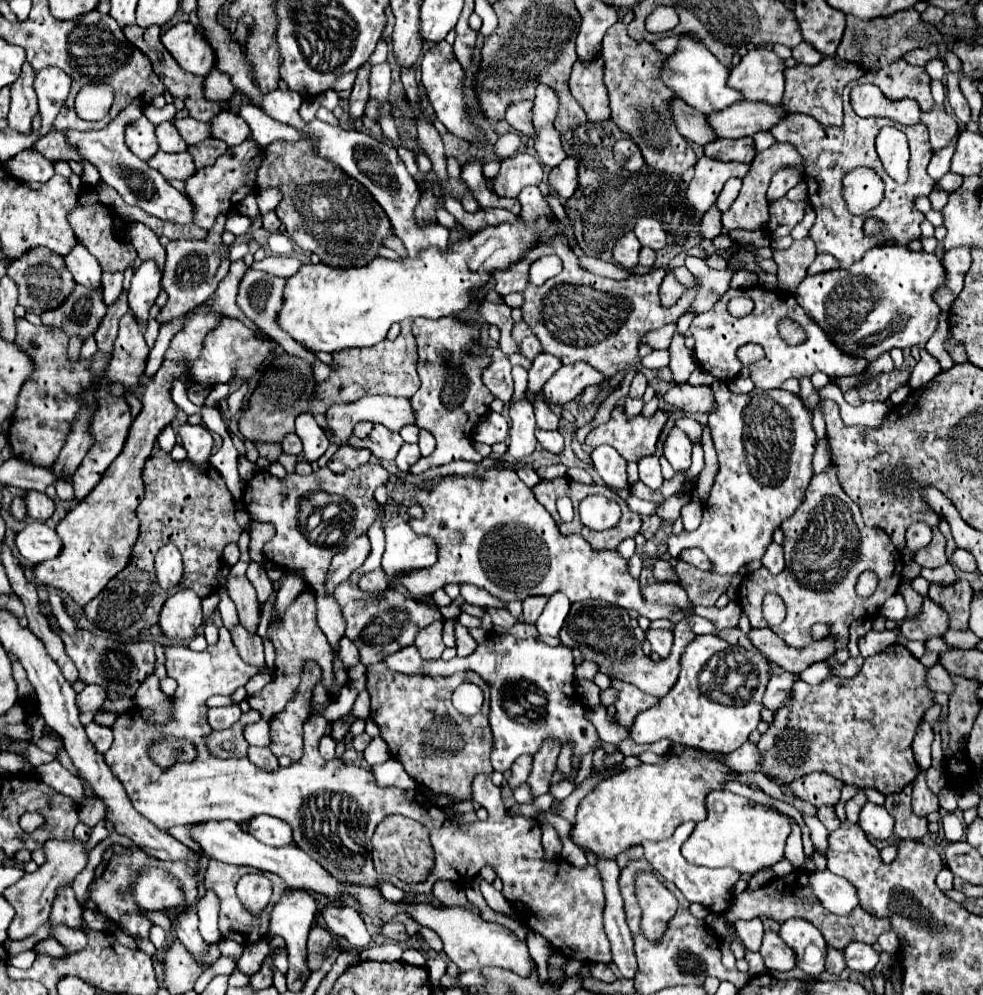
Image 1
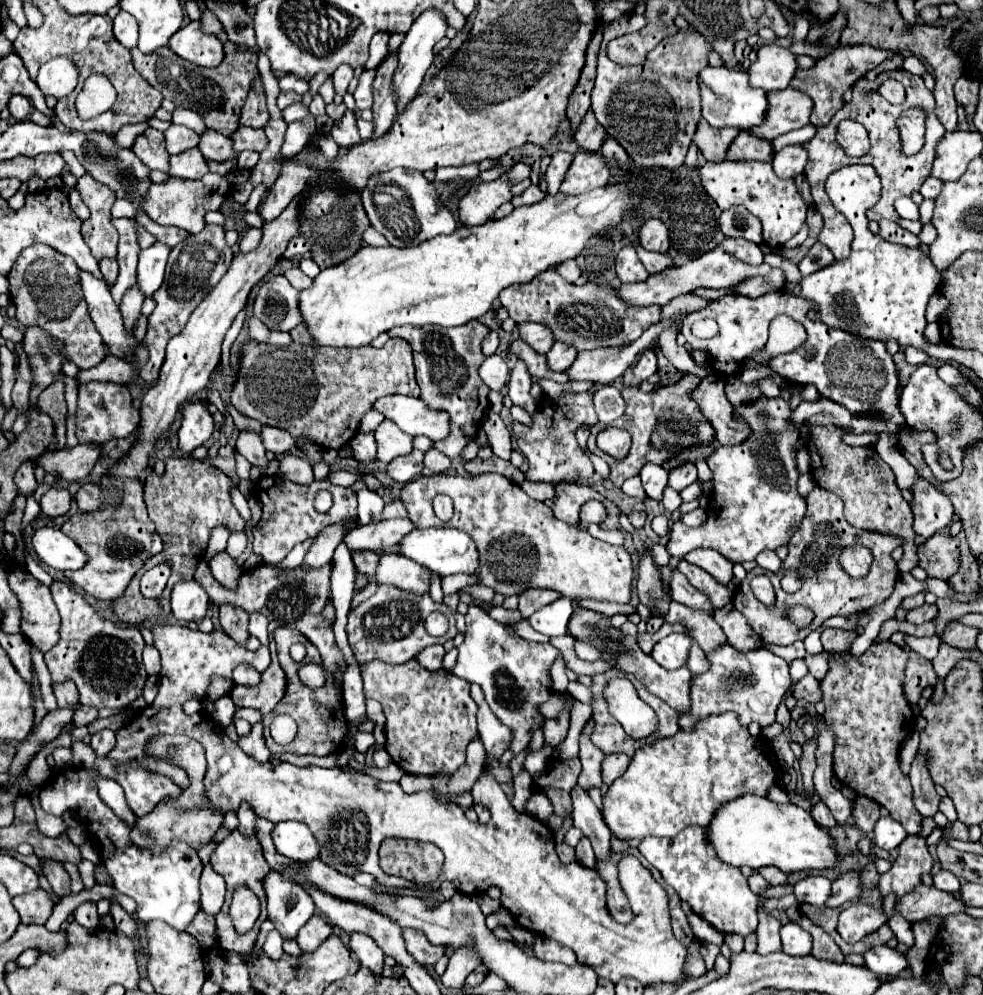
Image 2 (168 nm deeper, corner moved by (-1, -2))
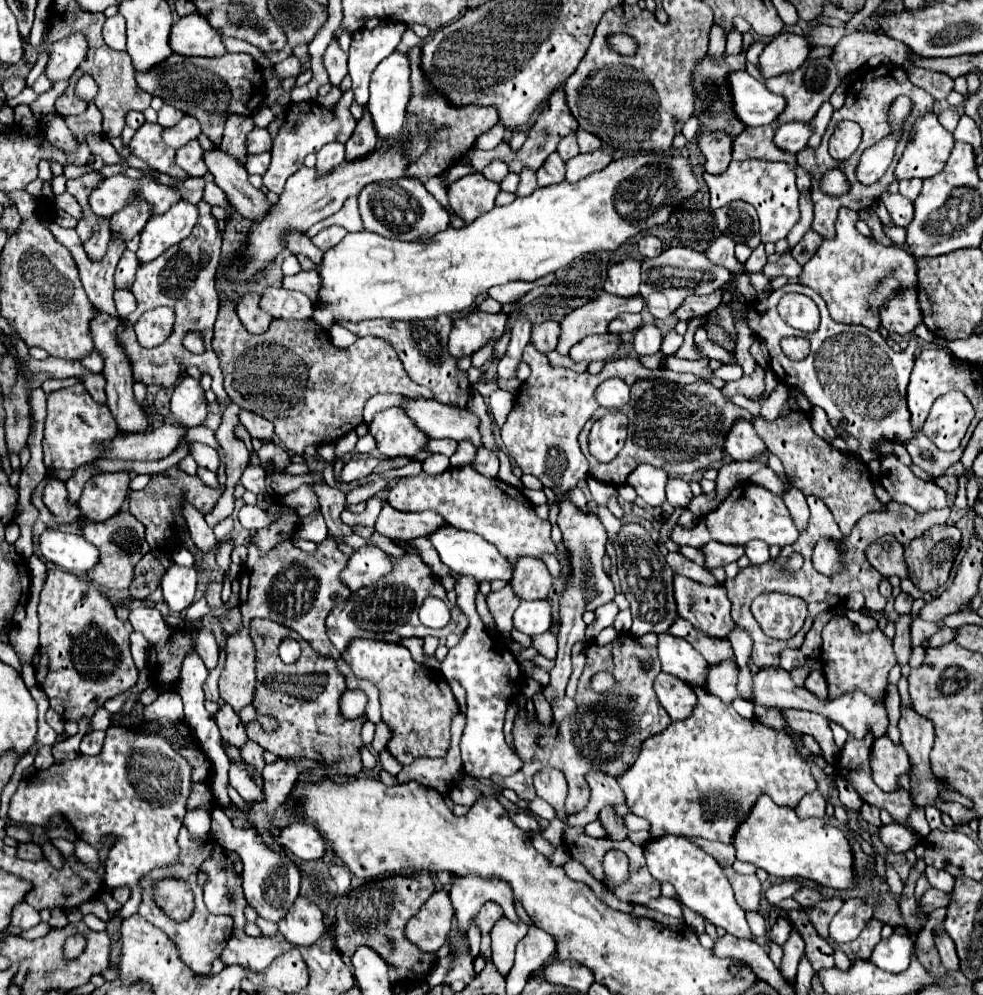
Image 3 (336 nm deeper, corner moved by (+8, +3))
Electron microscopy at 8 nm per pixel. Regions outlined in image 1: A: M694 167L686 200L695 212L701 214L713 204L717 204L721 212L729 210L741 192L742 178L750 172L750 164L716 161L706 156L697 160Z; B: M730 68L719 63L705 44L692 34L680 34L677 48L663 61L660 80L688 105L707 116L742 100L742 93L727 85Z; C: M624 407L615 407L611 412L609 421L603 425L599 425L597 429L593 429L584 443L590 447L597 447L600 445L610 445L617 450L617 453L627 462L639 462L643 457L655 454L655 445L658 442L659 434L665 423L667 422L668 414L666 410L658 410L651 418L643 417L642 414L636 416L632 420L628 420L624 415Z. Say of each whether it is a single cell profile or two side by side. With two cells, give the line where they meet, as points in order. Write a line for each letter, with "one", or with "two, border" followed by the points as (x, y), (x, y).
A: two, border (741, 178), (738, 174), (732, 176), (719, 191), (715, 199), (716, 203)
B: one
C: one

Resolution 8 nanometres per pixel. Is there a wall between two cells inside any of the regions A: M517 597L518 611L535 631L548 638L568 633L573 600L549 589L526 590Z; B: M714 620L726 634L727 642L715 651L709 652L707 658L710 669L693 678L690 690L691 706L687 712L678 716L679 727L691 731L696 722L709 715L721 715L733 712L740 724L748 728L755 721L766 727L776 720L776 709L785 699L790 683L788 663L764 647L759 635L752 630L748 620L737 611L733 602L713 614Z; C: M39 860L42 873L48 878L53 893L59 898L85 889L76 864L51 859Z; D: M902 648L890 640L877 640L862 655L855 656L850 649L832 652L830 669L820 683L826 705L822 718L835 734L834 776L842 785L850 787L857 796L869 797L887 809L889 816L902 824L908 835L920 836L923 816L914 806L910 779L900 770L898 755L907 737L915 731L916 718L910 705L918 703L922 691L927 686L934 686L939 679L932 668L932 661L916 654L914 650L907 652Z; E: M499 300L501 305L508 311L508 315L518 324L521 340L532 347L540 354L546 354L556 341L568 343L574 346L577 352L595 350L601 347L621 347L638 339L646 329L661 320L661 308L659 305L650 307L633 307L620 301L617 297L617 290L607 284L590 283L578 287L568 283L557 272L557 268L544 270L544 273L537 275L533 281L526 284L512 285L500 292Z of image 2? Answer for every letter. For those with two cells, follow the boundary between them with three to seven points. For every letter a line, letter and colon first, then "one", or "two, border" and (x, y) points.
A: two, border (561, 596), (536, 610), (527, 620)
B: two, border (726, 642), (741, 651), (763, 646)
C: two, border (64, 863), (63, 866), (70, 879), (69, 890), (71, 892)
D: two, border (908, 652), (902, 685), (903, 694), (911, 703)
E: two, border (518, 324), (524, 321), (540, 322), (551, 331), (556, 340)

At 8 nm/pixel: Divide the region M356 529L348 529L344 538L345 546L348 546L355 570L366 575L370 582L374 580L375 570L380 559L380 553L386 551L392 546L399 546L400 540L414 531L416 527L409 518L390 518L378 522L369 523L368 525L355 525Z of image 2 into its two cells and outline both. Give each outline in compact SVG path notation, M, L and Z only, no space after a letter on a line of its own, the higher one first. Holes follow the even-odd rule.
M390 518L368 525L356 524L355 528L352 531L348 529L343 541L350 553L363 550L382 553L389 547L399 546L400 540L416 529L409 518Z
M363 550L350 553L355 570L366 575L370 582L374 580L375 570L380 559L380 553L374 550Z

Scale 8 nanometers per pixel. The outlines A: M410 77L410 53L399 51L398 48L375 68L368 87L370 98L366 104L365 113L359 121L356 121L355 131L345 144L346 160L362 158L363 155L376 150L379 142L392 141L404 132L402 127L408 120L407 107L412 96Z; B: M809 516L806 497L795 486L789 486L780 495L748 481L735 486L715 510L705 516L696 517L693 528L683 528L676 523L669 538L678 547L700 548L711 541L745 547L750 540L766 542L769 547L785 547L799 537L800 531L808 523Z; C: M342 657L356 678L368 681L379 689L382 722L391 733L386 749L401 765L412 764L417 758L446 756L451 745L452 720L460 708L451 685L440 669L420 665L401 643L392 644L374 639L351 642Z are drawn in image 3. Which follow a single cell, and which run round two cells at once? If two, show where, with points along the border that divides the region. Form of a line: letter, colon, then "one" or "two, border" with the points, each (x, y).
A: two, border (365, 112), (371, 116), (379, 141)
B: two, border (782, 495), (782, 501), (794, 524), (800, 530)
C: one

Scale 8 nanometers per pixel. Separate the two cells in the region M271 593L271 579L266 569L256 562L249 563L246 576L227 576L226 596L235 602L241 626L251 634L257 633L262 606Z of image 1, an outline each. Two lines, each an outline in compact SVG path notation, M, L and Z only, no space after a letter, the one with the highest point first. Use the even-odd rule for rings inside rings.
M251 562L246 577L255 588L259 602L265 604L272 593L272 582L266 573L266 569L256 562Z
M227 576L226 596L228 596L228 598L231 598L232 601L235 602L241 626L247 629L247 631L249 631L249 633L251 634L257 633L259 623L261 623L261 612L263 604L259 602L259 598L257 597L255 588L253 588L253 585L249 581L249 579L247 579L246 576Z

